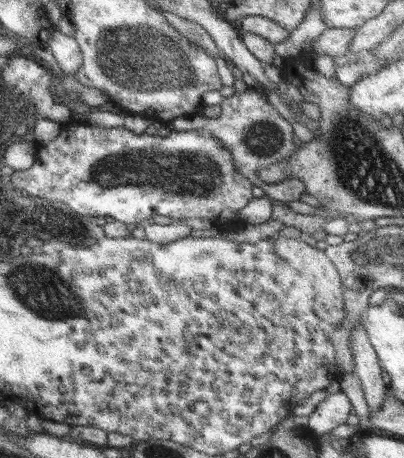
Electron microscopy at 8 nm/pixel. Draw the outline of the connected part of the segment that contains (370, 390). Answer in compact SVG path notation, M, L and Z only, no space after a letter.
M364 320L356 324L350 339L353 340L354 360L357 361L355 372L360 380L360 388L364 392L364 400L370 412L378 412L384 407L387 387L382 378L383 369L380 367L377 352L366 334Z

